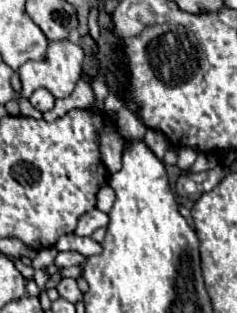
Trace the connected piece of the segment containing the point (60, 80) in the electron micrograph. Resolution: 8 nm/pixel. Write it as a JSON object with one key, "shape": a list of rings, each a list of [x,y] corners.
{"shape":[[[71,40],[51,42],[45,60],[25,62],[17,72],[23,82],[21,96],[29,98],[37,88],[47,88],[55,98],[67,98],[83,72],[83,48]]]}

